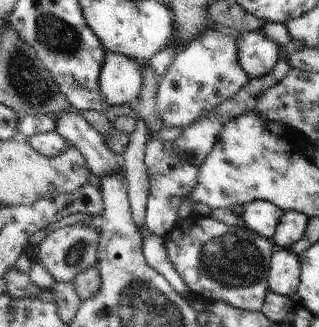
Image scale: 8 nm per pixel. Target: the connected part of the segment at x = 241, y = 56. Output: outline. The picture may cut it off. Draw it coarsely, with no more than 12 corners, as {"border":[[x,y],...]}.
{"border":[[262,32],[240,35],[238,60],[250,80],[268,76],[280,45]]}

